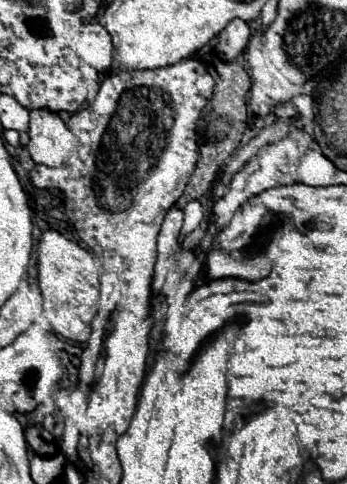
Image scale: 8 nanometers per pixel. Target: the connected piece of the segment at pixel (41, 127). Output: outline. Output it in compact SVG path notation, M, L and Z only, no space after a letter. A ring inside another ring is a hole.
M48 109L30 111L28 153L34 163L64 167L76 151L76 137L68 125Z

